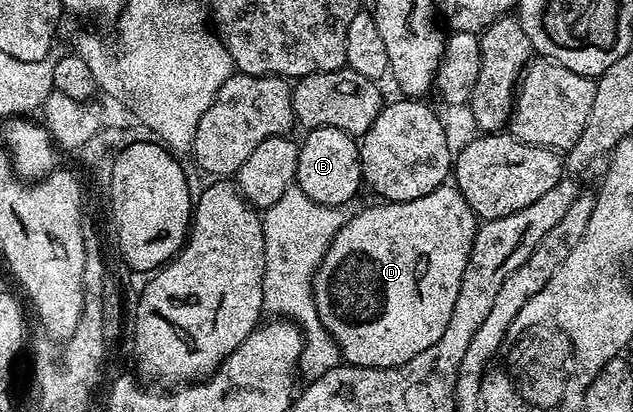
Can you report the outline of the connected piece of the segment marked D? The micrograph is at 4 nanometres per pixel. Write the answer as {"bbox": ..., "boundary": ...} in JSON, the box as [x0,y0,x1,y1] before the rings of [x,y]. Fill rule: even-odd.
{"bbox":[312,185,479,367],"boundary":[[[453,185],[437,187],[432,193],[424,193],[424,197],[416,197],[412,201],[404,201],[403,203],[378,201],[375,207],[366,207],[363,211],[356,212],[355,215],[353,212],[347,218],[346,224],[340,229],[340,233],[336,233],[336,237],[328,245],[326,256],[316,269],[312,293],[314,294],[316,313],[320,313],[320,321],[324,325],[324,329],[336,341],[338,351],[349,366],[399,367],[408,361],[412,361],[412,357],[424,353],[424,349],[436,345],[436,341],[440,341],[444,329],[448,329],[448,321],[452,317],[456,297],[460,293],[460,281],[464,277],[464,269],[468,265],[472,241],[479,226],[478,216],[474,214],[474,210],[468,205],[468,201],[464,201],[464,197]]]}

